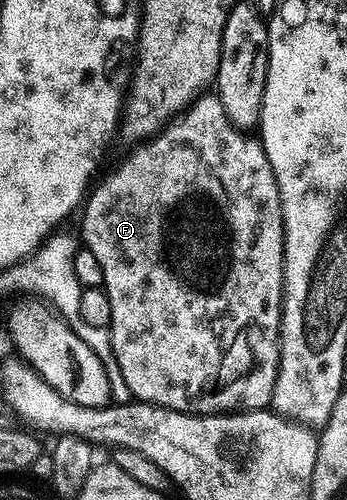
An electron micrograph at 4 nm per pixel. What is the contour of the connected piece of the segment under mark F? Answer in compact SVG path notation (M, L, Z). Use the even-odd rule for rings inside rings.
M207 96L196 97L182 116L172 120L158 135L140 144L143 145L140 149L133 150L96 189L94 186L90 190L89 198L81 209L81 214L83 213L81 241L86 249L97 255L97 263L101 263L103 272L102 288L107 290L111 306L115 305L115 316L111 318L110 328L110 356L113 359L115 357L115 365L119 368L128 391L135 396L132 398L136 402L148 405L158 405L163 401L159 406L160 409L175 409L178 413L226 415L232 411L267 409L271 405L273 377L277 373L276 305L279 303L279 291L283 283L283 208L279 197L233 197L233 195L279 195L279 188L275 182L273 167L263 150L263 143L254 136L251 138L249 137L251 135L244 135L231 124L218 96ZM229 213L267 213L267 215L239 217L239 221L229 221Z

